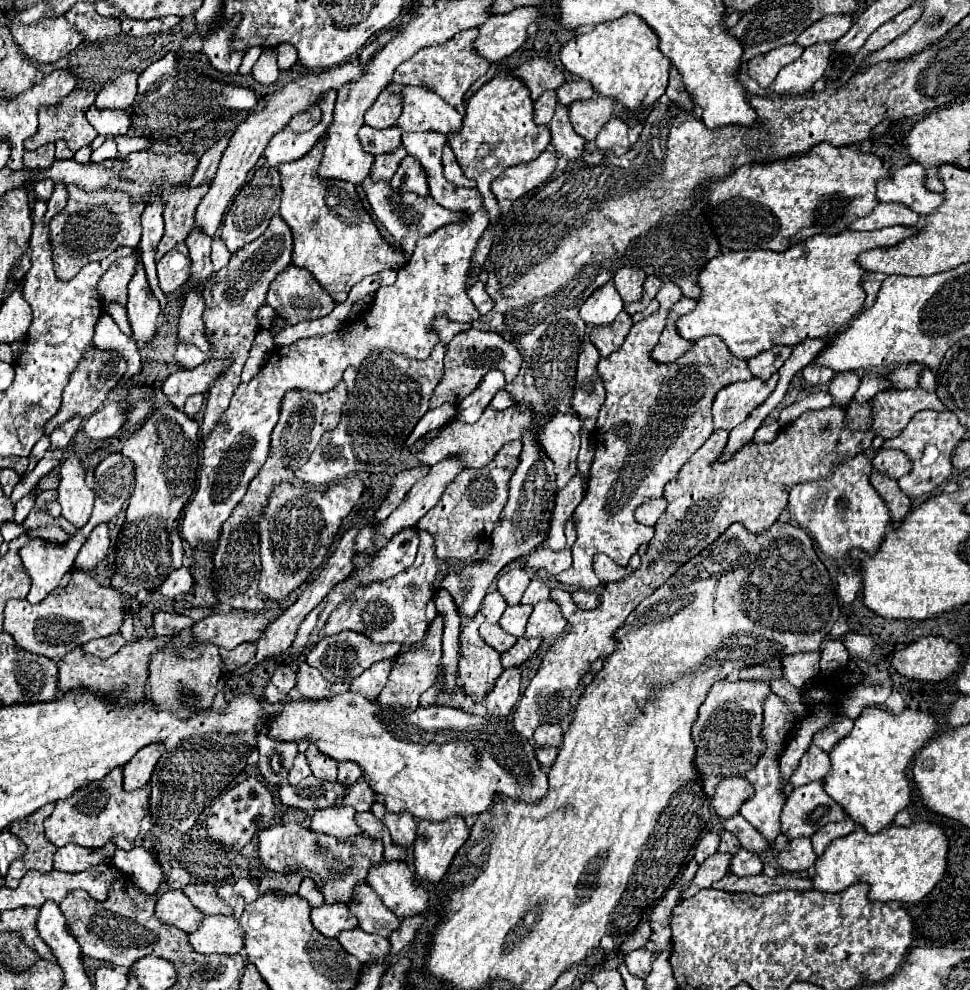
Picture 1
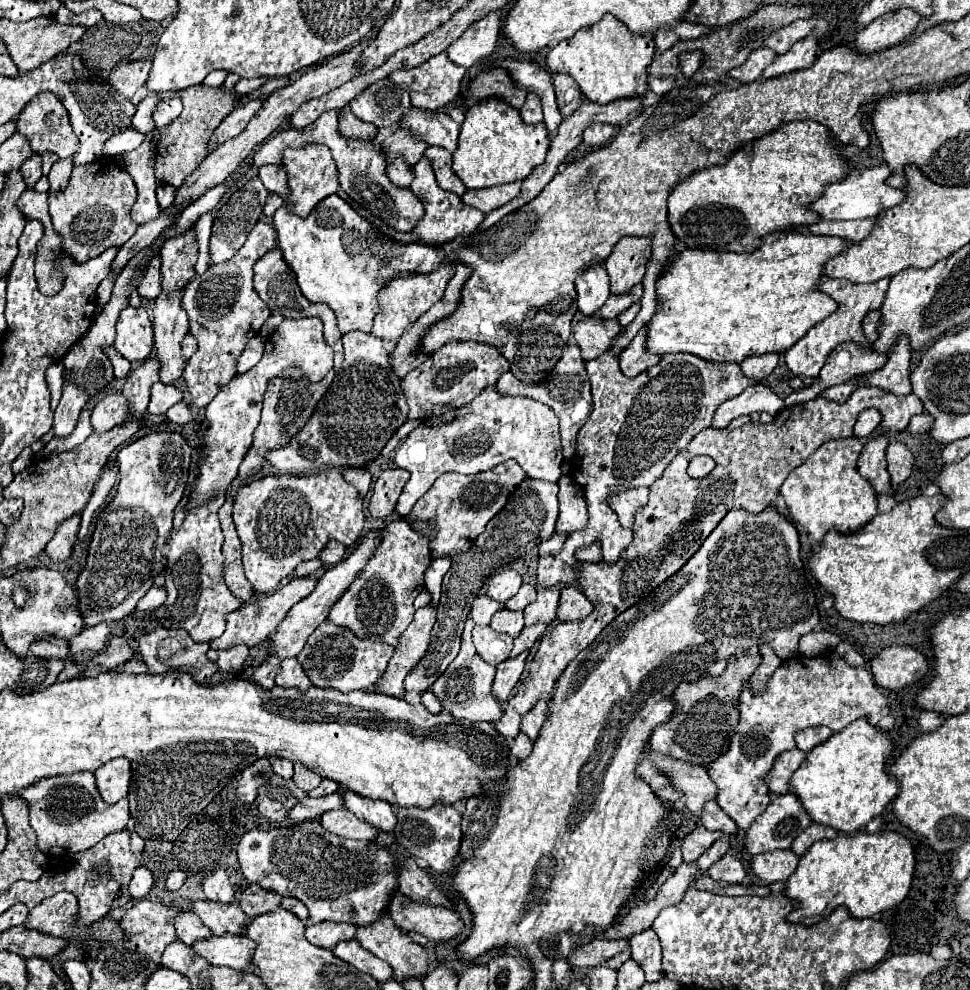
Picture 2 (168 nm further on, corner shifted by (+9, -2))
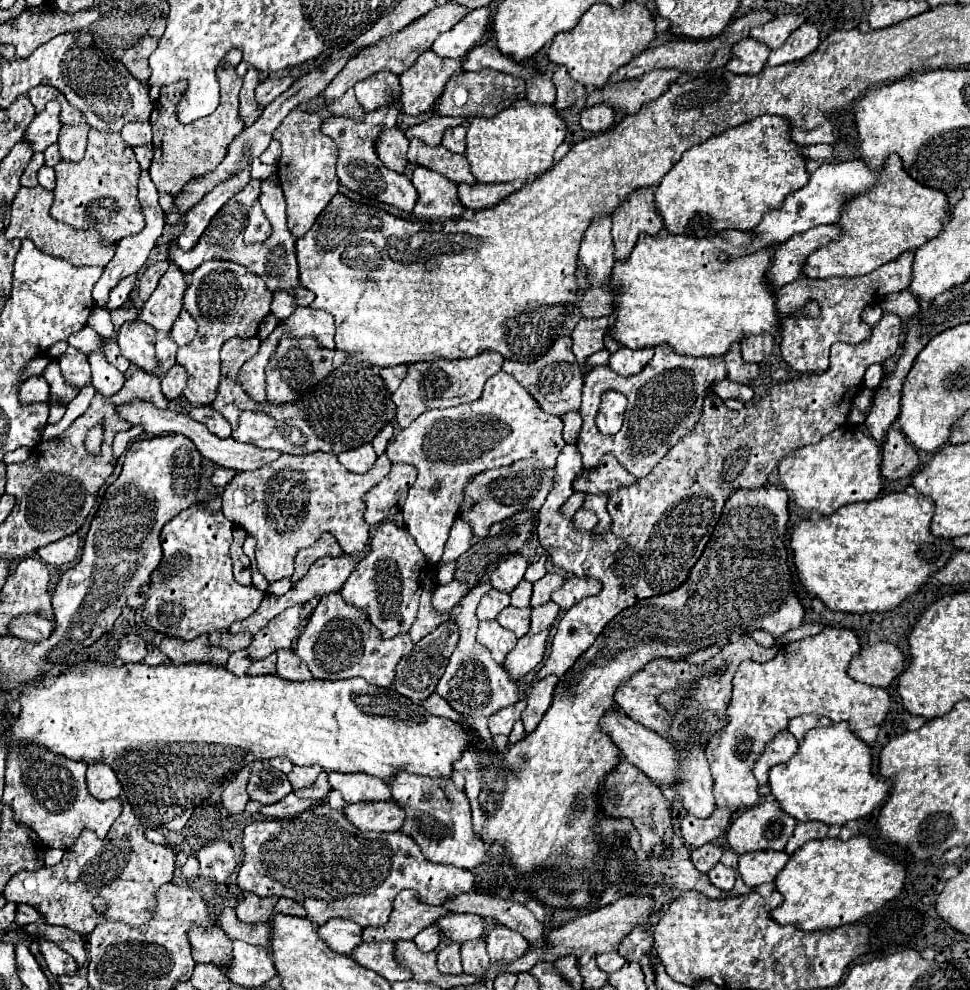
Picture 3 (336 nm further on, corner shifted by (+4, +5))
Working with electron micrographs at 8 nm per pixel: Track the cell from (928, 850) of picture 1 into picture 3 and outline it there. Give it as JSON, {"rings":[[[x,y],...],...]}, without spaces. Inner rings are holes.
{"rings":[[[853,836],[847,842],[811,840],[789,856],[787,866],[775,878],[783,904],[771,910],[771,918],[781,926],[793,924],[805,932],[839,928],[881,910],[901,892],[903,880],[905,868],[873,846],[867,836]]]}

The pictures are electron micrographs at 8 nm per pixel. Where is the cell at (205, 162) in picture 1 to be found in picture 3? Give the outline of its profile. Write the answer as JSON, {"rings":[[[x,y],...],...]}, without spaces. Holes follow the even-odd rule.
{"rings":[[[285,76],[285,78],[267,78],[267,80],[263,80],[263,82],[257,86],[257,90],[255,90],[257,102],[259,102],[261,106],[271,104],[271,102],[273,102],[281,92],[285,92],[293,82],[295,82],[293,76]]]}

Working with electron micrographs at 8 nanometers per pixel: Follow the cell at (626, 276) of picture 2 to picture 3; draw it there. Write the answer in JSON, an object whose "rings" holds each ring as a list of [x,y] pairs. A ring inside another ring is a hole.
{"rings":[[[641,188],[631,192],[619,208],[613,212],[613,240],[615,256],[625,260],[635,248],[639,234],[659,234],[663,220],[653,206],[653,188]]]}

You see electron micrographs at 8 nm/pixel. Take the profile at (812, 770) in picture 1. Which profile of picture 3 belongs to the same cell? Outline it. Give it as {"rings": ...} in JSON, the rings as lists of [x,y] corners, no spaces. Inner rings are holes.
{"rings":[[[789,730],[779,732],[771,744],[767,744],[767,748],[763,750],[763,754],[759,756],[759,760],[753,766],[753,776],[757,780],[759,786],[767,786],[767,774],[769,768],[781,762],[787,762],[793,754],[797,752],[797,740],[795,736],[791,736]]]}

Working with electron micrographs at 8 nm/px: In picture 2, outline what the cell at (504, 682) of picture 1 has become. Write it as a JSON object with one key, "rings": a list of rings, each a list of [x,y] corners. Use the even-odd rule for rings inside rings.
{"rings":[[[520,653],[518,657],[514,659],[506,659],[498,665],[498,671],[496,671],[496,679],[494,679],[494,685],[492,685],[492,695],[500,701],[506,701],[510,691],[514,689],[514,685],[520,681],[522,677],[522,671],[524,671],[524,663],[526,663],[526,657],[528,653]]]}

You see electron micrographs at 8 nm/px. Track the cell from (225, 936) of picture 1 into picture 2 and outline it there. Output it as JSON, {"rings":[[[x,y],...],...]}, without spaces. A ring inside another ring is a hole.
{"rings":[[[212,935],[212,939],[202,939],[194,943],[192,951],[202,955],[210,965],[228,965],[236,971],[248,971],[248,965],[254,953],[254,941],[246,935]]]}

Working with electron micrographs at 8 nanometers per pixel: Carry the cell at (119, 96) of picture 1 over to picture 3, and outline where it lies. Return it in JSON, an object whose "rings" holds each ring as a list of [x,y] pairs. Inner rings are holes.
{"rings":[[[145,36],[141,40],[137,40],[131,48],[127,48],[121,56],[121,62],[127,66],[127,70],[141,82],[147,82],[149,80],[149,74],[151,74],[151,68],[149,68],[149,56],[153,54],[153,50],[157,48],[157,42],[159,38],[151,38],[151,36]]]}

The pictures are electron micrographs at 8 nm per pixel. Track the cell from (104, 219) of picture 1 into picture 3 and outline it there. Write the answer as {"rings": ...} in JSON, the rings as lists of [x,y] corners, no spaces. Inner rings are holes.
{"rings":[[[89,130],[87,150],[83,160],[69,162],[61,160],[55,164],[57,186],[55,186],[55,202],[51,208],[51,216],[59,222],[65,222],[79,230],[97,230],[105,244],[115,244],[125,236],[139,234],[145,226],[141,204],[137,202],[137,180],[139,180],[139,164],[131,146],[123,144],[119,132],[103,134]]]}

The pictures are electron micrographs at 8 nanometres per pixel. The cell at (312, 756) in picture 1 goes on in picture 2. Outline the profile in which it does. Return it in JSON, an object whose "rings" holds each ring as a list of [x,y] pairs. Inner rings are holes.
{"rings":[[[294,763],[294,777],[292,777],[292,779],[294,779],[296,785],[298,785],[300,789],[304,789],[304,791],[316,789],[316,787],[320,785],[320,781],[322,781],[322,777],[314,775],[314,771],[310,771],[308,767],[304,767],[302,763]]]}

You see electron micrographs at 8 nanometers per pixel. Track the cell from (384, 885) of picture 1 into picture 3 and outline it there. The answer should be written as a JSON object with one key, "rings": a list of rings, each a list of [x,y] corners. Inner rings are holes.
{"rings":[[[451,914],[445,918],[439,918],[437,924],[441,926],[441,932],[453,940],[453,942],[467,942],[467,940],[477,940],[481,938],[483,930],[485,930],[485,922],[483,918],[475,916],[475,914]]]}

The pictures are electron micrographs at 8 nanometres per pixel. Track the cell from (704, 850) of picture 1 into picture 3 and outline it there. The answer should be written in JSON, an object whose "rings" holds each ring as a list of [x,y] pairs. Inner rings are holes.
{"rings":[[[715,808],[715,812],[709,818],[695,818],[695,816],[685,816],[681,822],[681,834],[689,850],[695,850],[717,836],[721,836],[729,822],[731,822],[733,812],[729,808]]]}

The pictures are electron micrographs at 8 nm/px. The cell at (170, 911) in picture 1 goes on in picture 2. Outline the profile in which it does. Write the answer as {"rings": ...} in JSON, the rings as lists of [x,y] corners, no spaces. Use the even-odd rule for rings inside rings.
{"rings":[[[180,911],[178,915],[174,915],[174,927],[178,939],[182,939],[186,945],[192,945],[198,939],[208,939],[212,935],[202,919],[198,919],[198,915],[192,911]]]}

